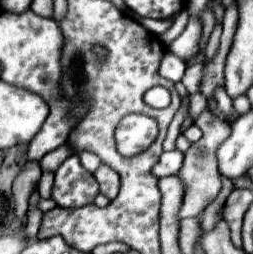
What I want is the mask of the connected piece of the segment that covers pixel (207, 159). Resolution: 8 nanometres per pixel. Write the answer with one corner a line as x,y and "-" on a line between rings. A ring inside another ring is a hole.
209,107
195,119
195,125
203,131
203,137
199,143
193,143
189,151
185,153
183,165
177,173
177,177
183,181
185,193
183,193
183,205
179,207
179,219
185,217
196,217
201,215
205,207
208,207
222,189
221,173
217,167
217,149
219,145
231,135
231,125
219,119
209,111

